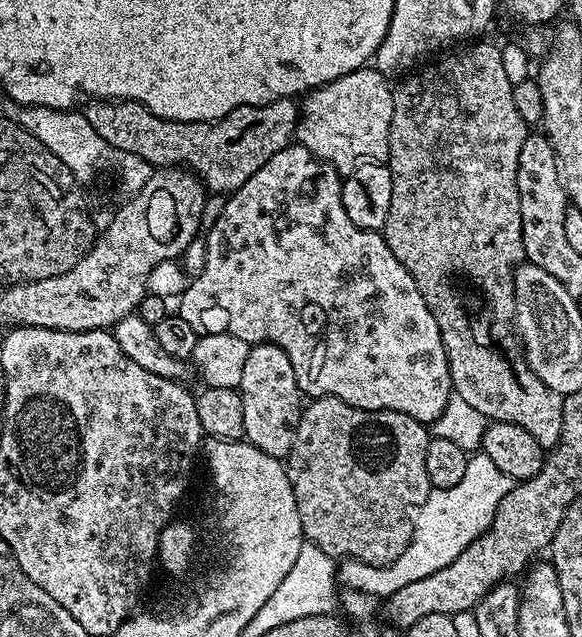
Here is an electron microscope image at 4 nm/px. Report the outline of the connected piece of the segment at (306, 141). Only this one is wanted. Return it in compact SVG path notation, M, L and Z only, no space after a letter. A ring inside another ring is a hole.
M375 68L353 70L340 76L335 82L309 91L302 106L302 119L296 122L296 138L301 146L308 148L314 157L332 164L339 175L352 173L365 162L385 163L390 157L390 125L394 111L394 90L391 79ZM382 100L382 112L374 112L376 102ZM356 114L356 126L352 116ZM332 116L344 116L340 124L330 128Z

